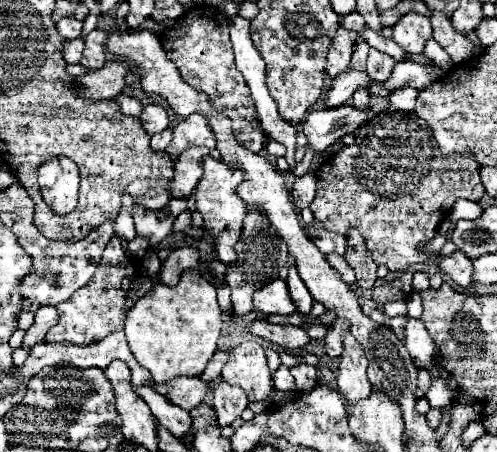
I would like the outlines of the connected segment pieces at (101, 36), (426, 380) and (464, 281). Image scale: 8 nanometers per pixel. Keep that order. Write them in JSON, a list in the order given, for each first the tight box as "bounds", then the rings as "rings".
[{"bounds":[79,30,107,70],"rings":[[[93,30],[93,34],[87,36],[85,40],[85,50],[83,56],[79,60],[81,66],[87,66],[91,70],[91,66],[103,66],[107,52],[105,52],[105,32],[103,30]]]},{"bounds":[415,370,431,398],"rings":[[[419,370],[419,374],[417,374],[417,390],[415,390],[415,398],[421,398],[429,386],[431,386],[431,374],[429,374],[427,370]]]},{"bounds":[437,250,473,288],"rings":[[[455,250],[453,254],[439,258],[437,264],[439,264],[439,270],[441,270],[443,274],[449,274],[455,284],[459,284],[459,286],[463,286],[463,288],[467,288],[467,286],[473,284],[473,280],[471,280],[473,262],[471,262],[467,256],[463,256],[463,252]]]}]

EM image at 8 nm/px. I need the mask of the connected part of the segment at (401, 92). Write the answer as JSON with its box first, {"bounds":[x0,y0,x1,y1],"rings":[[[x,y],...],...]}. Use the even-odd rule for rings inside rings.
{"bounds":[389,88,417,112],"rings":[[[399,88],[393,94],[389,94],[389,102],[397,110],[413,112],[413,108],[415,108],[415,96],[417,96],[415,88]]]}

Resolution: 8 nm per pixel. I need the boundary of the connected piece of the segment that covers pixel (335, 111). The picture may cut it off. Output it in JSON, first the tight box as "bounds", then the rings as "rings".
{"bounds":[303,104,369,152],"rings":[[[349,104],[339,108],[311,110],[303,122],[303,134],[315,152],[323,152],[345,134],[355,132],[367,120],[369,108],[355,108]]]}

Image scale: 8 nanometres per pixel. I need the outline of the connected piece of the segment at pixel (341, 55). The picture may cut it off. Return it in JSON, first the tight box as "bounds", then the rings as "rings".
{"bounds":[325,26,357,78],"rings":[[[339,26],[337,34],[333,36],[329,54],[327,54],[327,64],[325,64],[325,72],[335,78],[339,72],[347,70],[351,54],[353,54],[353,46],[357,40],[357,32],[353,30],[345,30],[343,26]]]}

